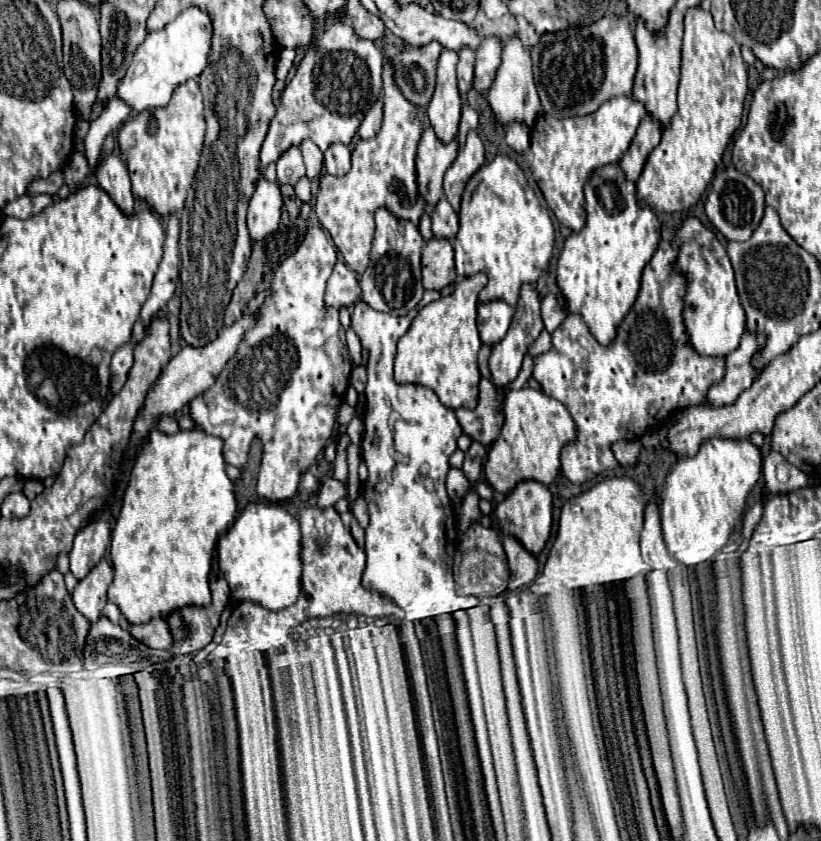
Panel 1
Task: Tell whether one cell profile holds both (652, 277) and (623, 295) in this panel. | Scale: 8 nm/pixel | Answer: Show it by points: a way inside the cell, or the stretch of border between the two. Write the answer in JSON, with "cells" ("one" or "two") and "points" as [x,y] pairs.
{"cells":"two","points":[[617,334],[624,317],[633,310],[640,290],[643,270],[654,256],[661,241]]}

